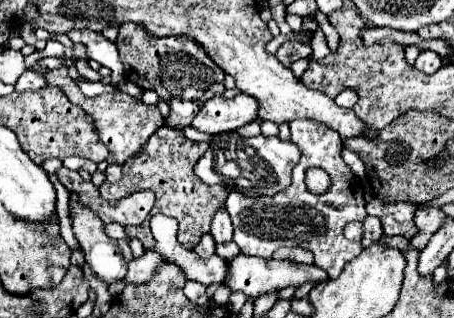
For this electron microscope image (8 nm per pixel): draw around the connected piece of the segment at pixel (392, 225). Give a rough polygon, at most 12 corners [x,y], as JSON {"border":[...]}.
{"border":[[367,204],[367,214],[381,220],[385,236],[417,234],[415,204]]}

